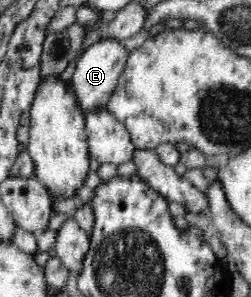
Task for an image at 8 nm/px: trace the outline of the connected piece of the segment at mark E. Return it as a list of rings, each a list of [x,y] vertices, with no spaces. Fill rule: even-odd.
[[[117,39],[97,40],[87,45],[85,52],[81,52],[69,84],[84,112],[99,110],[106,106],[108,98],[113,94],[117,80],[125,68],[128,54],[126,46]]]

